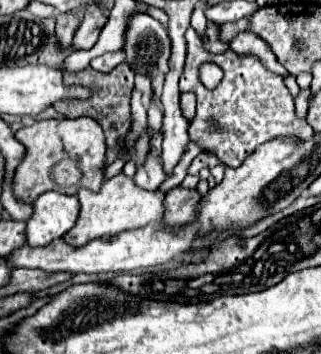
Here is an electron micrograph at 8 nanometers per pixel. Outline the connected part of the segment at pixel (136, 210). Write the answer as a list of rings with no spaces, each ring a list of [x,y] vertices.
[[[124,174],[114,176],[112,180],[106,180],[98,192],[90,190],[78,190],[78,200],[80,200],[80,214],[70,232],[66,232],[62,238],[70,246],[84,246],[86,242],[102,236],[114,236],[124,230],[136,230],[142,228],[150,222],[160,222],[162,220],[162,200],[164,194],[160,190],[148,192],[142,190],[134,184],[132,178],[126,178]]]

